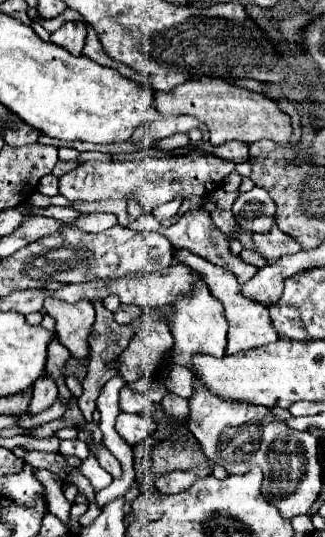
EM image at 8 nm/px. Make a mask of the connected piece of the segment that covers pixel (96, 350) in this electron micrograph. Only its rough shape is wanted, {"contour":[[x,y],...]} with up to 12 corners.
{"contour":[[101,302],[91,360],[77,400],[85,420],[97,408],[99,390],[115,376],[115,362],[135,336]]}

